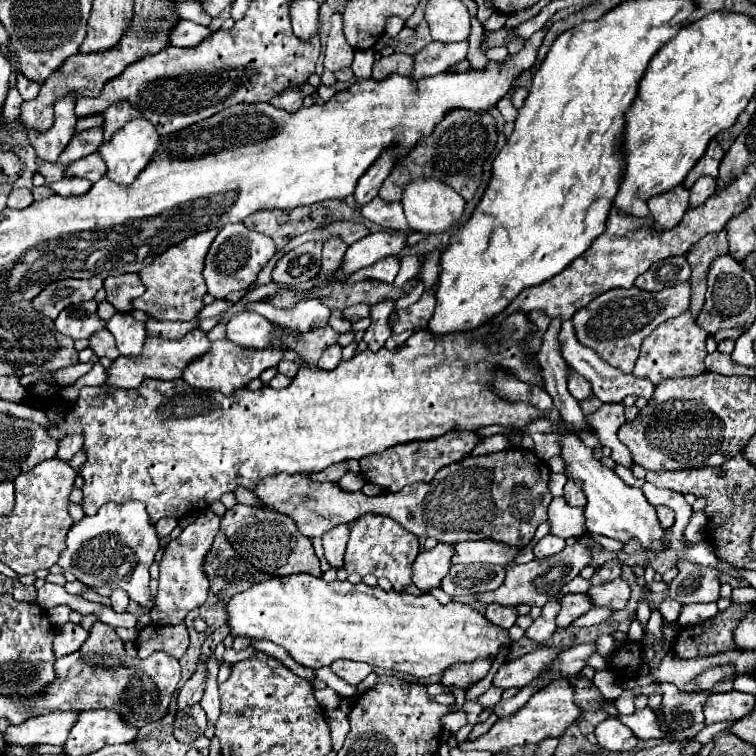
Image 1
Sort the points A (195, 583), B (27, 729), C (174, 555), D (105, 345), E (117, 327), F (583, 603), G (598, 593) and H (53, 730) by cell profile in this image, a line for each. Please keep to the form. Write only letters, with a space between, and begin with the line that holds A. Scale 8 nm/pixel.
A C
B H
D
E
F
G

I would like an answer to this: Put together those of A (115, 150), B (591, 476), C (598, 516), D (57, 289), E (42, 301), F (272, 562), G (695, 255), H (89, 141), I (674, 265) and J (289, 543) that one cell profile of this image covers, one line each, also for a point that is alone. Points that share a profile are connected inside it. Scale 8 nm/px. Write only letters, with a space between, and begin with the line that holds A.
A
B C
D E
F J
G
H
I

